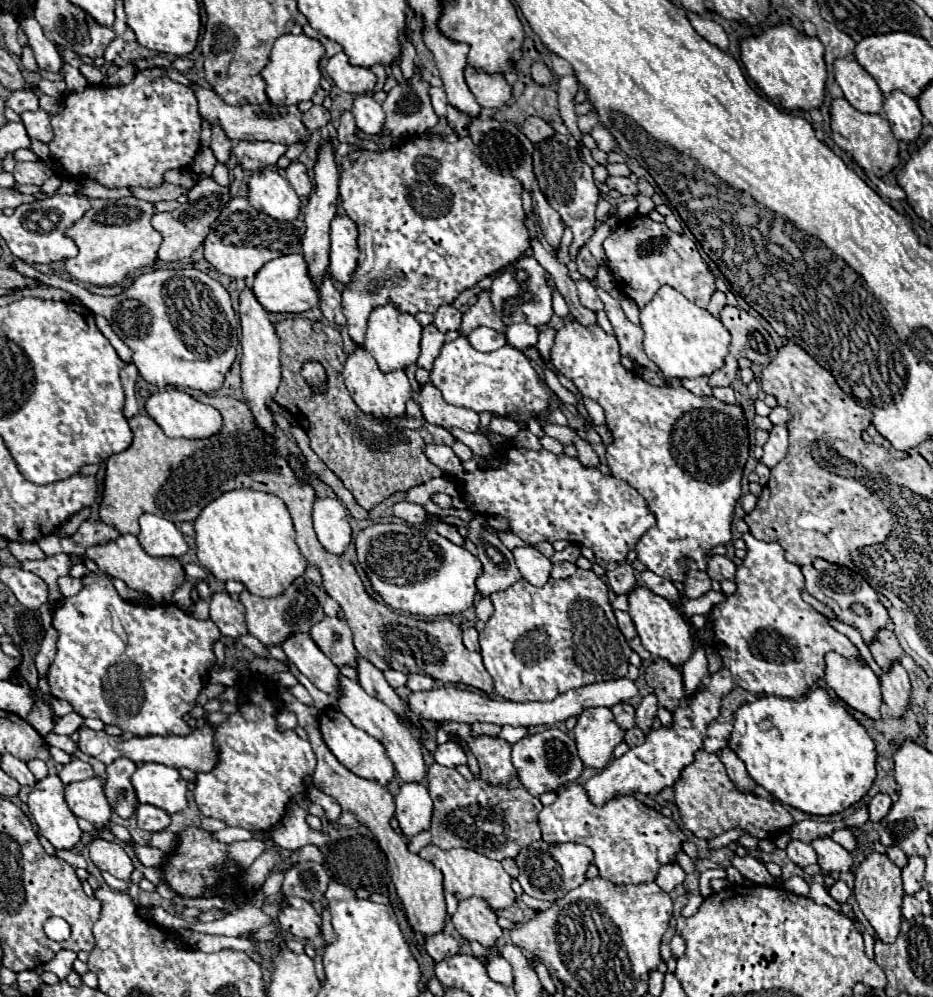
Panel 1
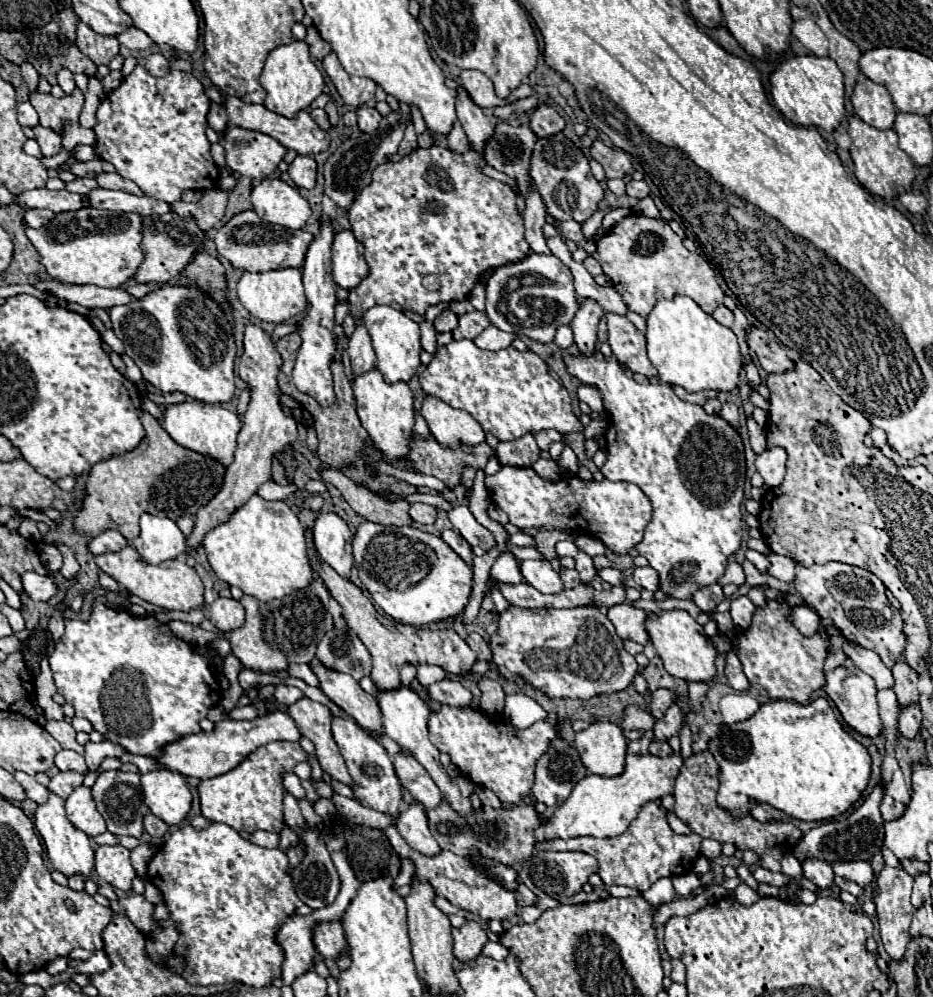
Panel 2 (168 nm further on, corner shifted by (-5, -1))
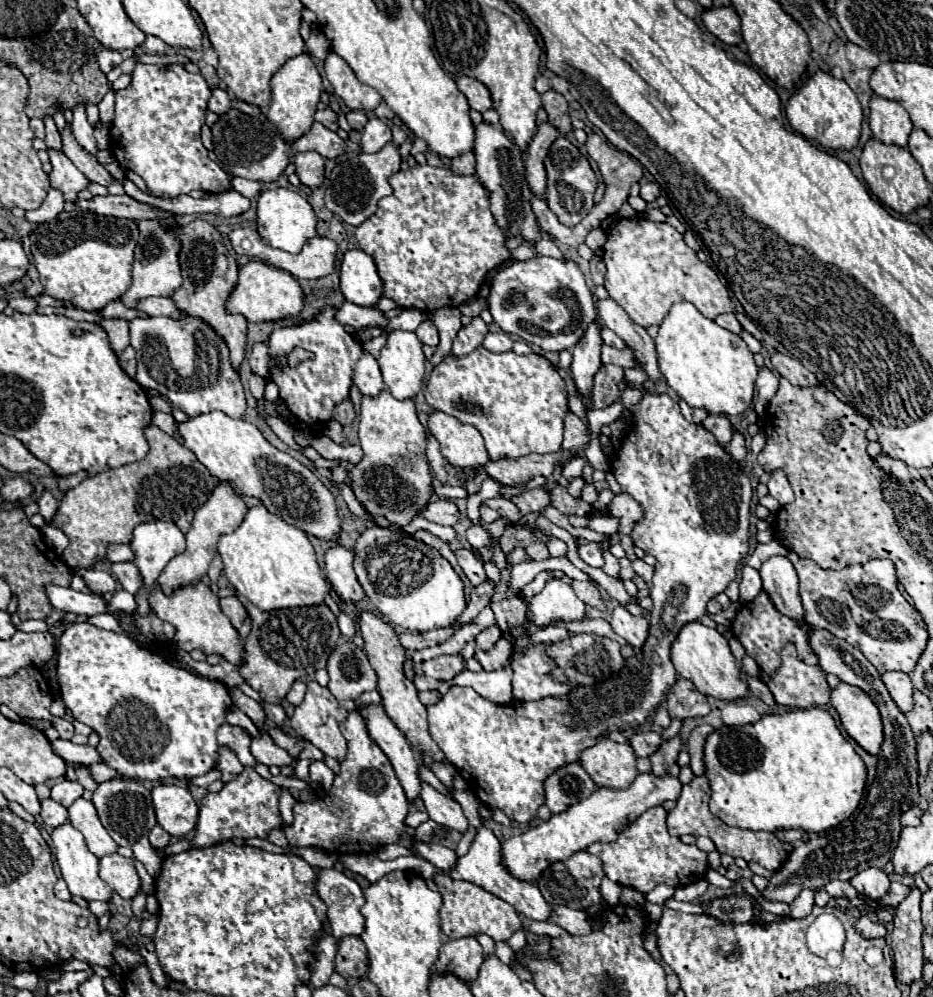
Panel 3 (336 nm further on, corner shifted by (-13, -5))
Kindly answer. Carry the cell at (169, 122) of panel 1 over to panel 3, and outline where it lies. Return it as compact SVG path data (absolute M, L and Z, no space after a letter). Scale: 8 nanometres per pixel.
M141 63L135 67L131 77L133 81L127 89L115 92L115 105L119 105L119 127L123 127L123 137L117 137L117 145L113 145L115 159L123 167L135 171L145 181L149 193L157 197L187 195L193 189L207 193L223 193L231 189L227 173L209 159L209 151L201 143L201 127L205 125L207 101L211 97L211 89L205 79L201 75L187 73L183 65L171 65L169 71L163 71L159 65Z

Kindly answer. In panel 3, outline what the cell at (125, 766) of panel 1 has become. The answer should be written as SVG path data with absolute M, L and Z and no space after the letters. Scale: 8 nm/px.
M111 779L97 787L91 801L99 813L103 827L109 831L115 843L129 847L135 853L135 859L139 859L145 865L147 873L151 877L157 877L161 869L161 857L157 857L157 853L149 845L149 831L157 825L151 791L137 779Z

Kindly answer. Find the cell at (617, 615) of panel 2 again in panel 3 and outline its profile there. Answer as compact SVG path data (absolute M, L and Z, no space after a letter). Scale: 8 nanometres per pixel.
M619 605L613 609L609 623L613 631L635 649L641 649L641 645L645 645L649 635L649 621L645 617L635 617L623 605Z

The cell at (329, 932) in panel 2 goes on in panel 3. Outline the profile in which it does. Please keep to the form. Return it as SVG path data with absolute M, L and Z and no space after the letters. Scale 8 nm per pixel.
M343 937L337 941L335 971L345 979L359 979L367 975L365 943L359 937Z

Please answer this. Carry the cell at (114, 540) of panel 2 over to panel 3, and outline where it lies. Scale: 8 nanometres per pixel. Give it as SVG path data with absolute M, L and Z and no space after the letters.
M109 545L107 547L107 559L111 563L117 561L133 561L133 551L129 545Z

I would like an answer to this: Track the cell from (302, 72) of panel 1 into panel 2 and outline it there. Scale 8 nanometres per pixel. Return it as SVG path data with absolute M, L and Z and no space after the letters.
M293 41L289 45L281 45L273 49L265 61L259 81L267 91L263 105L269 111L279 113L283 117L295 117L299 111L307 109L317 95L323 93L323 75L311 61L309 47L305 41Z

